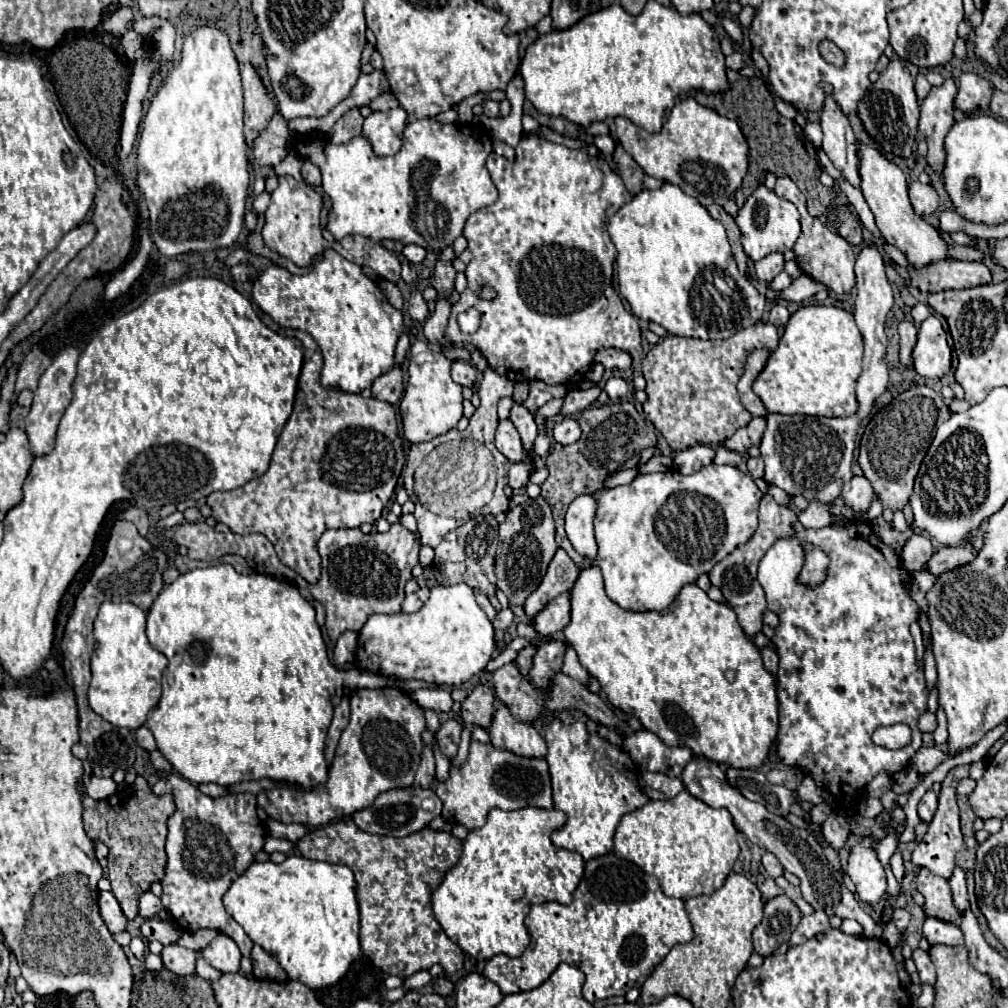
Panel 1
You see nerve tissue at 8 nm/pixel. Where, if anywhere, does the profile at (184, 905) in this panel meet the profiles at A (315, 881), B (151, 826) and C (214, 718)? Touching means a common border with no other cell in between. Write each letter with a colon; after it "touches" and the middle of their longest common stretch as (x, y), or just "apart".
A: touches (230, 914)
B: touches (164, 848)
C: touches (186, 778)

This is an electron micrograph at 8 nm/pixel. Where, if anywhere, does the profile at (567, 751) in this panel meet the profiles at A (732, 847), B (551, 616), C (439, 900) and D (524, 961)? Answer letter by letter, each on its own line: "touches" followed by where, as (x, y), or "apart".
A: touches (621, 819)
B: apart
C: touches (558, 828)
D: touches (598, 856)

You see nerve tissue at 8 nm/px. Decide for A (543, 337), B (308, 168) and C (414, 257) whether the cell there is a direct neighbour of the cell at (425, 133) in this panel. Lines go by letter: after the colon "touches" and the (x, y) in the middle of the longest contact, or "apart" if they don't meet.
A: touches (495, 188)
B: touches (317, 168)
C: touches (417, 244)

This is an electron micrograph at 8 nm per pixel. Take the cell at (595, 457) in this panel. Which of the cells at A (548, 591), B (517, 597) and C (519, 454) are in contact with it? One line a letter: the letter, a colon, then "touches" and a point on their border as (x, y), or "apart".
A: touches (569, 558)
B: touches (552, 517)
C: apart

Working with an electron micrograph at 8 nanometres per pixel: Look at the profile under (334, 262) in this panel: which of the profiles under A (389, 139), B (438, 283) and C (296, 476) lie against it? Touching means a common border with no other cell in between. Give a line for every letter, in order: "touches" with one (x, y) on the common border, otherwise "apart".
A: apart
B: apart
C: touches (323, 364)

